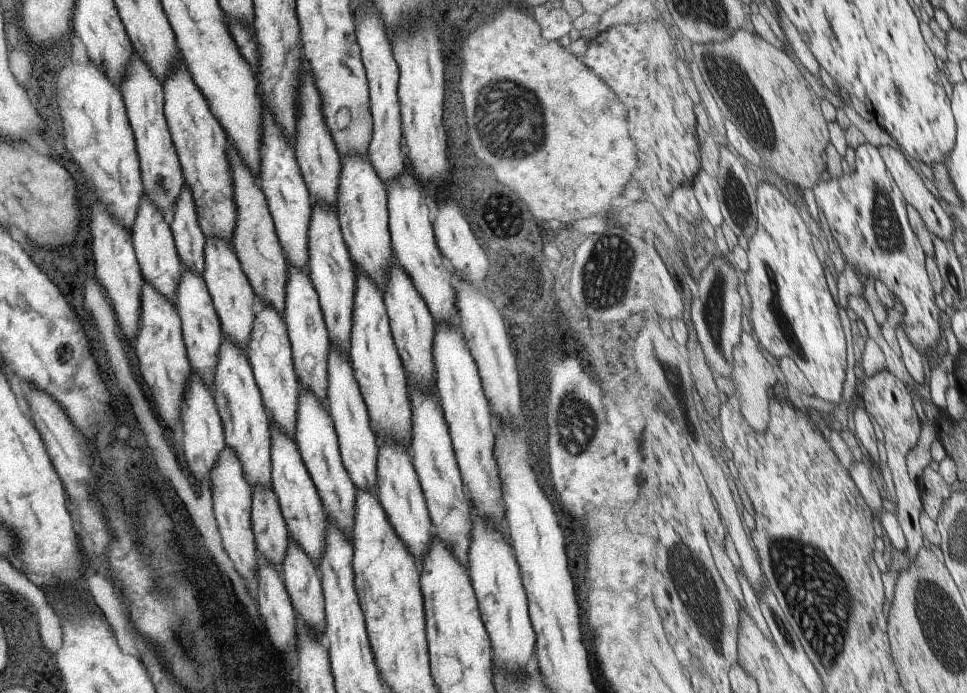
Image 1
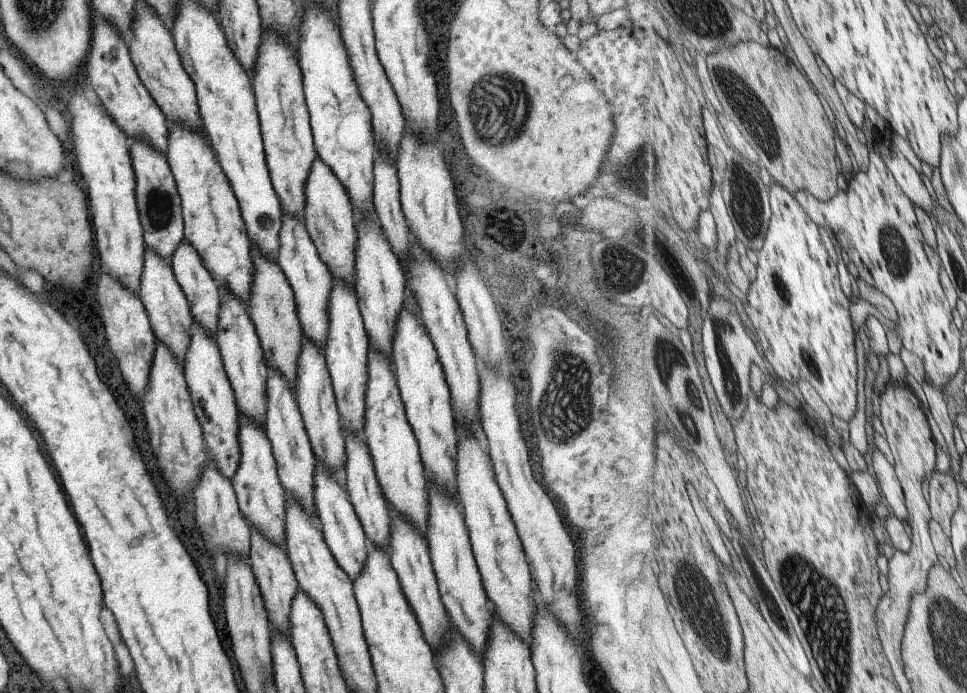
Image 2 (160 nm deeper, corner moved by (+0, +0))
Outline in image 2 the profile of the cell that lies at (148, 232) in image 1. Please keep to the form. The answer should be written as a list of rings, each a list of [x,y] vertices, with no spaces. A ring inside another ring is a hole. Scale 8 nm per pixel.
[[[145,247],[142,256],[142,271],[138,298],[142,302],[147,315],[150,329],[157,341],[168,347],[168,351],[174,356],[177,363],[184,362],[184,356],[190,341],[192,330],[192,318],[188,309],[181,287],[175,282],[173,273],[167,259]]]

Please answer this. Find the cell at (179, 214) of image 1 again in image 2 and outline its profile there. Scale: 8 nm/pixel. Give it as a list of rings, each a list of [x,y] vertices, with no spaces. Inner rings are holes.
[[[182,240],[177,250],[172,254],[169,265],[175,282],[181,287],[185,300],[188,302],[192,322],[214,338],[221,300],[221,290],[217,286],[217,282],[209,276],[208,270],[203,266],[197,251],[185,240]]]

